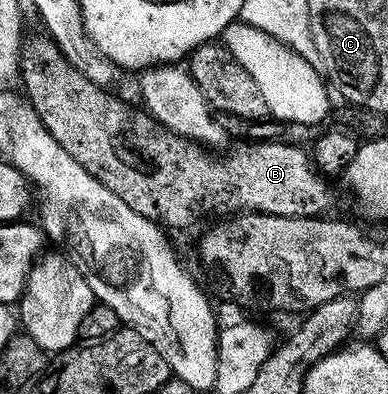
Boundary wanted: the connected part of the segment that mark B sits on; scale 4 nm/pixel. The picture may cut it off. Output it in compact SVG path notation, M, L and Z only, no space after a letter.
M49 36L29 38L28 44L24 49L24 56L20 62L20 79L26 83L26 93L30 96L33 112L42 118L42 124L46 126L46 130L52 135L52 139L56 143L60 143L60 147L64 147L64 151L76 163L80 163L80 167L84 167L92 174L94 180L100 182L104 187L108 187L108 191L112 191L116 195L120 195L120 199L124 199L124 203L128 203L128 207L132 207L132 211L136 211L140 215L144 215L150 221L157 221L159 225L170 229L186 229L189 225L194 225L202 217L202 208L207 205L208 208L214 209L238 209L237 211L249 211L252 213L271 213L272 215L284 215L285 217L320 217L327 212L326 208L334 201L334 193L330 190L330 185L325 176L319 173L314 167L311 154L307 152L303 146L292 145L284 141L263 141L261 143L251 144L248 149L234 149L227 157L213 157L213 152L207 151L196 141L188 141L185 137L176 135L168 129L161 127L155 128L155 133L150 133L150 125L152 123L149 116L134 117L134 113L121 101L118 97L113 97L110 91L103 86L96 84L92 79L88 79L78 69L74 69L70 65L66 56L58 49L58 44L50 40Z

